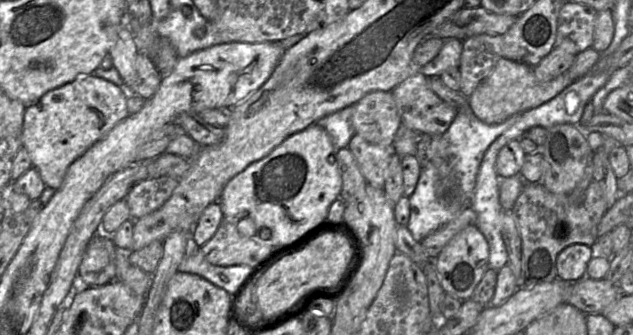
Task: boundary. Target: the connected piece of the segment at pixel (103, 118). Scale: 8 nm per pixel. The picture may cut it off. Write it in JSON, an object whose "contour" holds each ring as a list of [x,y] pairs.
{"contour":[[[91,73],[47,92],[36,103],[26,106],[21,137],[22,146],[28,151],[32,166],[39,171],[46,186],[55,190],[59,189],[69,166],[130,115],[127,109],[128,94],[124,87]]]}

